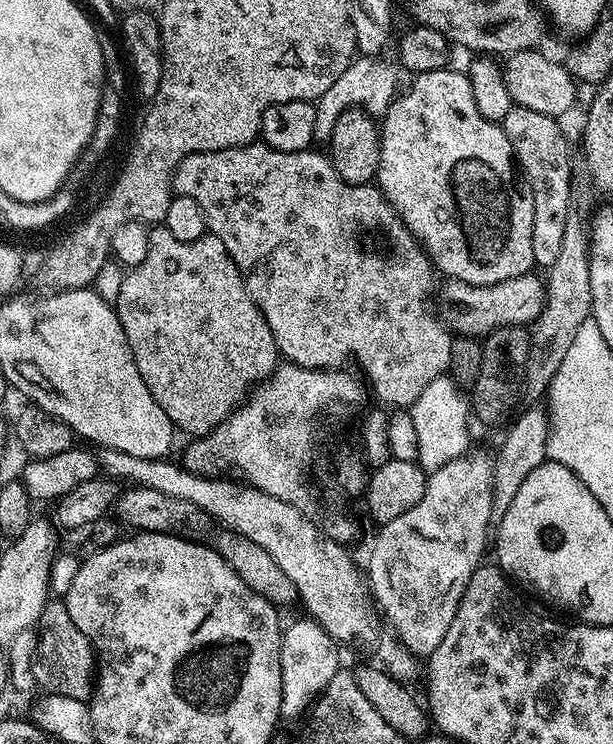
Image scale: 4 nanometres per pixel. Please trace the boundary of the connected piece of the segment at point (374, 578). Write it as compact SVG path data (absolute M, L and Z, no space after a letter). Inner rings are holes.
M469 450L465 452L464 455L454 458L454 462L446 462L446 466L442 466L442 470L438 470L429 475L426 494L422 494L422 499L419 500L418 506L410 506L410 510L406 510L406 514L398 514L398 518L389 520L387 524L379 529L380 533L377 534L376 541L372 544L372 553L368 556L368 568L366 564L366 579L369 588L372 589L372 598L382 609L391 631L395 633L400 643L405 644L418 658L430 657L434 654L434 650L438 650L439 644L442 643L442 638L446 638L446 630L450 630L450 622L454 622L454 614L458 610L458 602L462 598L462 594L466 590L466 586L470 582L474 570L479 568L482 561L485 559L484 547L486 547L487 544L489 547L490 529L494 524L492 519L493 461L493 457L489 455L489 453L487 456L484 452Z

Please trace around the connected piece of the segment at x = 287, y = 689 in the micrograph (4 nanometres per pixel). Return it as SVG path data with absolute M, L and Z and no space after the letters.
M303 618L283 629L280 641L280 665L282 666L282 706L281 715L298 716L323 693L330 679L340 670L339 645L323 627L310 618Z

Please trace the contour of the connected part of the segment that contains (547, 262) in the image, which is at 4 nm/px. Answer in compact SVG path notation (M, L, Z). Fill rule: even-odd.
M515 106L502 121L506 138L510 138L512 154L532 197L534 230L530 234L530 246L534 250L534 265L540 270L554 266L562 250L566 218L572 209L574 152L568 149L568 136L560 129L560 124L561 121L555 116Z

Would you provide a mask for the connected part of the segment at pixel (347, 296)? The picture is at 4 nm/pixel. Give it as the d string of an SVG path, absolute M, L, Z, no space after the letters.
M253 142L245 144L243 148L227 148L226 150L218 150L217 152L195 152L186 158L182 158L182 162L176 167L176 173L172 176L172 191L177 196L185 196L186 198L194 198L194 202L198 202L198 206L202 206L202 214L206 214L206 222L208 223L208 232L218 238L218 242L222 242L222 246L226 246L226 250L230 254L230 258L234 262L234 266L238 266L238 270L244 279L246 290L250 294L250 298L258 306L258 310L262 314L262 318L266 318L266 326L270 326L270 334L274 334L274 342L276 343L277 353L287 363L297 364L303 368L326 368L329 370L339 369L348 359L353 356L360 363L359 371L362 373L363 379L372 383L372 392L377 396L381 405L387 406L392 410L408 410L418 398L418 394L422 394L422 390L426 390L426 386L430 386L430 382L434 382L434 378L445 375L449 371L448 367L452 364L452 339L453 333L450 331L447 323L432 309L432 295L437 295L438 284L436 288L436 278L438 271L435 264L424 251L424 247L420 245L420 241L416 239L416 235L404 225L404 219L394 210L394 206L390 206L390 202L380 191L379 187L373 186L371 183L366 184L348 184L338 174L338 170L334 170L331 159L327 155L324 156L317 150L305 150L303 152L283 152L282 150L274 150L269 144L263 142Z

